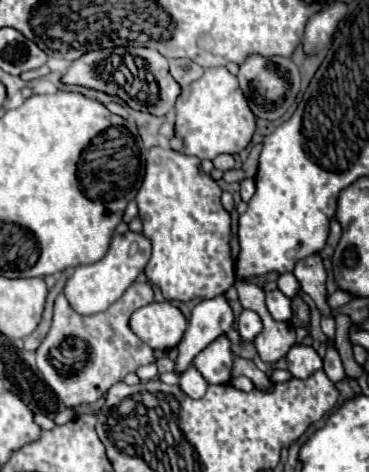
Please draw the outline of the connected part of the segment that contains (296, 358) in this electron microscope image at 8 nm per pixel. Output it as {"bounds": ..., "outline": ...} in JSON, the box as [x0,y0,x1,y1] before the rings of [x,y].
{"bounds":[287,344,323,378],"outline":[[[295,344],[289,352],[287,352],[287,364],[289,364],[289,372],[295,378],[309,378],[315,370],[323,368],[323,360],[321,356],[315,352],[315,348],[311,346],[303,346],[303,344]]]}

